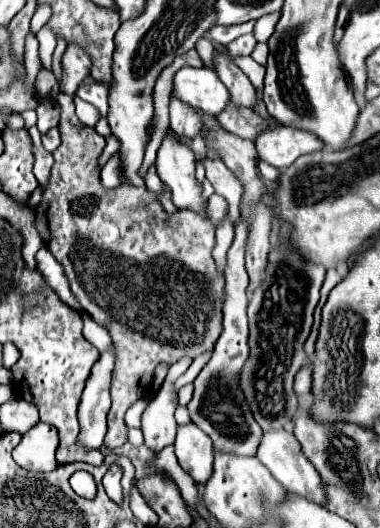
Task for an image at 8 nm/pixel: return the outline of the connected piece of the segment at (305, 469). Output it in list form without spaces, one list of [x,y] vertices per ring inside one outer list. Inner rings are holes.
[[[268,429],[262,433],[262,441],[258,445],[258,451],[256,451],[256,457],[260,459],[262,465],[268,467],[268,471],[274,475],[274,479],[278,483],[282,483],[288,491],[292,493],[298,493],[314,503],[324,503],[326,497],[324,497],[324,489],[322,489],[322,479],[318,475],[318,471],[314,469],[314,465],[304,457],[296,437],[286,431],[286,429]]]

